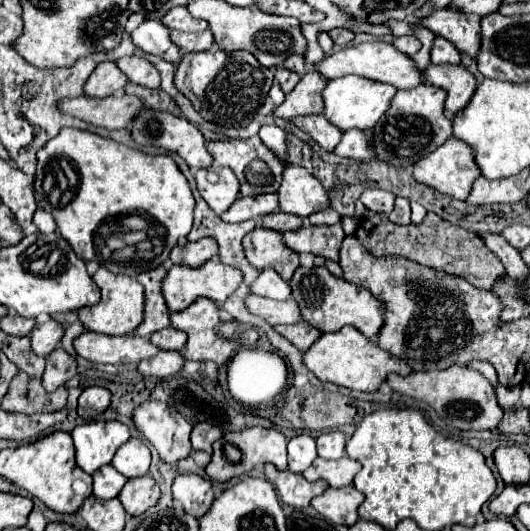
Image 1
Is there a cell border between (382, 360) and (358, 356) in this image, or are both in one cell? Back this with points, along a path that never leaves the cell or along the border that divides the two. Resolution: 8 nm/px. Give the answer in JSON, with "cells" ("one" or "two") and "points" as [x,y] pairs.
{"cells":"one","points":[[370,361]]}

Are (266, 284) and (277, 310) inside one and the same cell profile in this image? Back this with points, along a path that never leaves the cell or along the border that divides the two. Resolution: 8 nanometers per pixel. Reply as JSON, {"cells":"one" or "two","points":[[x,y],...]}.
{"cells":"two","points":[[251,292],[254,295],[269,297],[270,299],[276,301],[287,301],[291,298]]}

